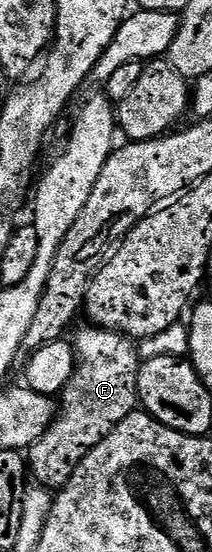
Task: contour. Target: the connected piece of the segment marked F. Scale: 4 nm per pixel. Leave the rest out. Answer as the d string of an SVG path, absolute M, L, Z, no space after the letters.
M86 325L86 328L72 339L76 356L74 376L60 392L60 410L54 424L44 433L36 445L28 449L28 471L37 486L47 489L61 489L76 473L80 461L124 417L128 417L139 406L138 368L140 356L138 343L119 331L105 331L103 327Z

